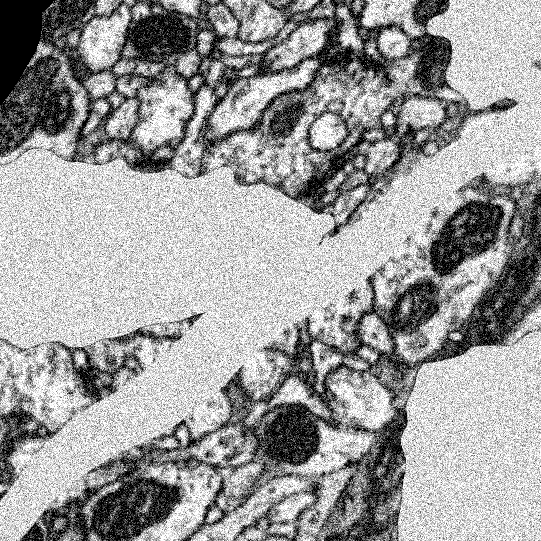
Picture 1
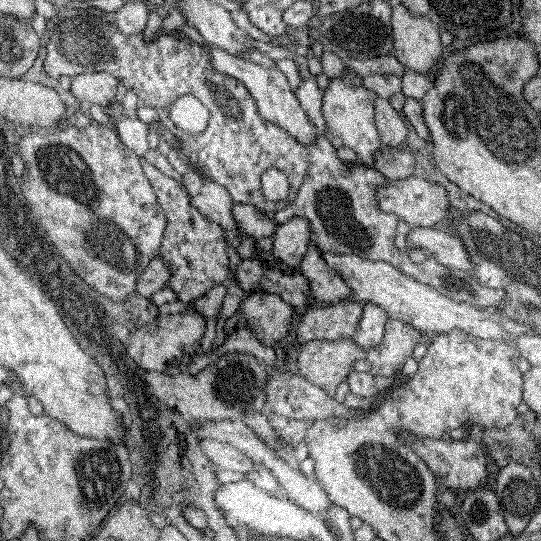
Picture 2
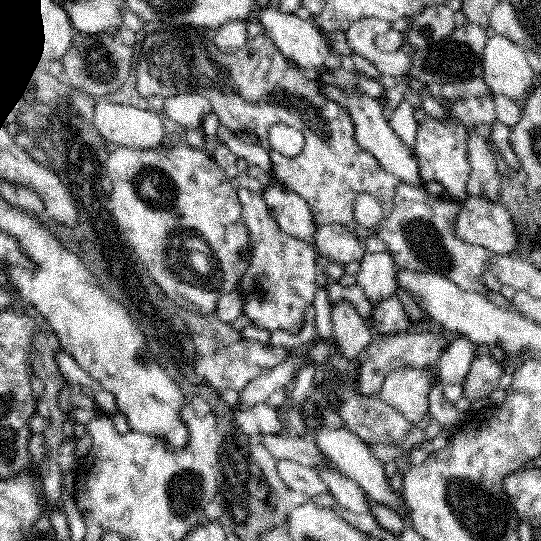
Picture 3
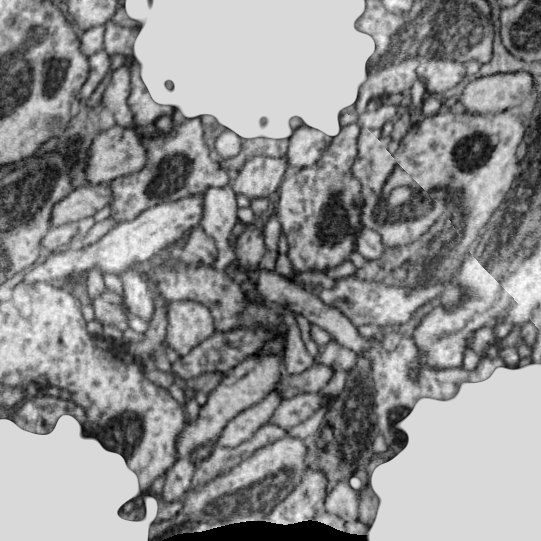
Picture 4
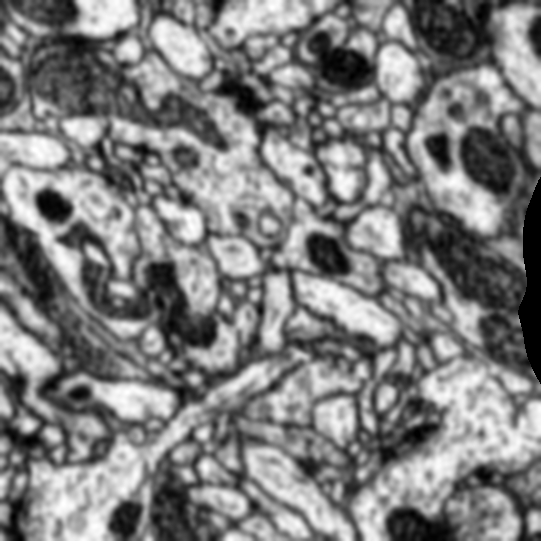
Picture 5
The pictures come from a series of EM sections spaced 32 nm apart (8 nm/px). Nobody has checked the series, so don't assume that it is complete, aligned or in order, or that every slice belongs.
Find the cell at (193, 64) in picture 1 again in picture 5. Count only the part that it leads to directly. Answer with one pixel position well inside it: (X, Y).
(333, 128)

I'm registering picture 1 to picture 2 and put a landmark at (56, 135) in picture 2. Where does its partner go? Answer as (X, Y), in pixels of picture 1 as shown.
(482, 194)

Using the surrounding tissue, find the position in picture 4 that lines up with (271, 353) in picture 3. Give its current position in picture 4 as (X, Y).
(323, 288)

